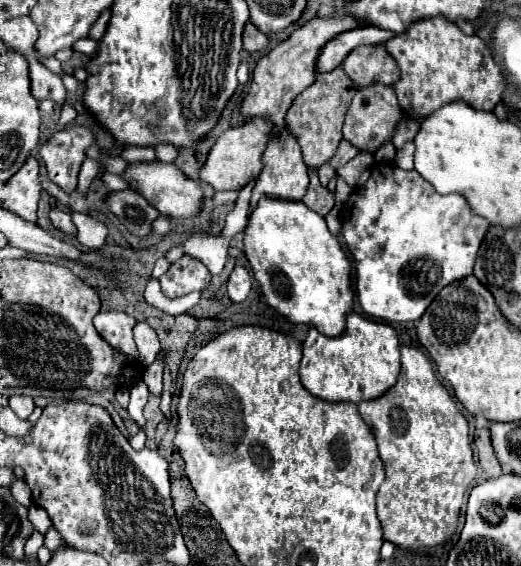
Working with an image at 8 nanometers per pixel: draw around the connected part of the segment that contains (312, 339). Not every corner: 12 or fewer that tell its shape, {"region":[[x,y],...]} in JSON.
{"region":[[357,313],[339,337],[315,327],[301,381],[325,401],[361,403],[401,371],[391,325]]}

